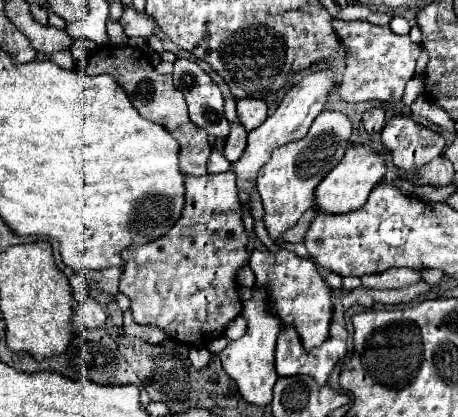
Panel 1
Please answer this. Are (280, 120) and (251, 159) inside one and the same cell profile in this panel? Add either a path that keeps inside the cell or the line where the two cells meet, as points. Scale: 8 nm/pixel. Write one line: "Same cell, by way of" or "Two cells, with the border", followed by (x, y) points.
Same cell, by way of (263, 133)

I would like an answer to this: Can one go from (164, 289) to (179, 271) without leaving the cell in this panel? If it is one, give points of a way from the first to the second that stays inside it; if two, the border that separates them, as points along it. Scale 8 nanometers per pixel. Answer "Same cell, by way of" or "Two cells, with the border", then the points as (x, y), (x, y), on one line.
Same cell, by way of (172, 280)

